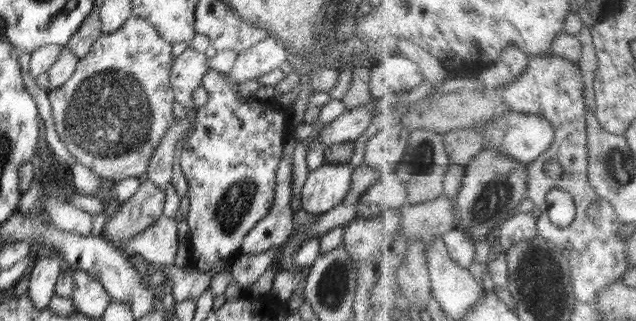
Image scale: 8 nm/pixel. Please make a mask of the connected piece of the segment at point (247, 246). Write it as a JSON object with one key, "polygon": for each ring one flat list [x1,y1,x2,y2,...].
{"polygon":[[290,156,283,159,276,170,274,200,270,212,252,228,239,252,260,254,282,246,296,227,295,212,292,210,292,160]]}

